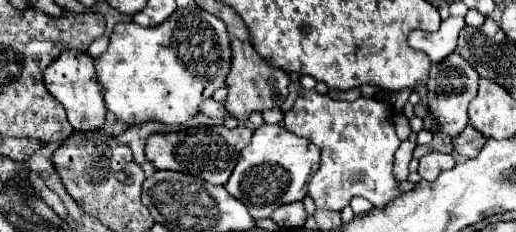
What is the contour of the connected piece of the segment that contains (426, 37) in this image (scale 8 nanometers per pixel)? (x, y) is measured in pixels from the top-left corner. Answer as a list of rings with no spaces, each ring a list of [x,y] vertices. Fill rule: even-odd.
[[[448,17],[446,21],[442,21],[440,29],[434,33],[422,33],[422,31],[410,33],[408,43],[416,51],[426,53],[432,63],[438,63],[456,49],[458,33],[462,27],[464,27],[462,17]]]

